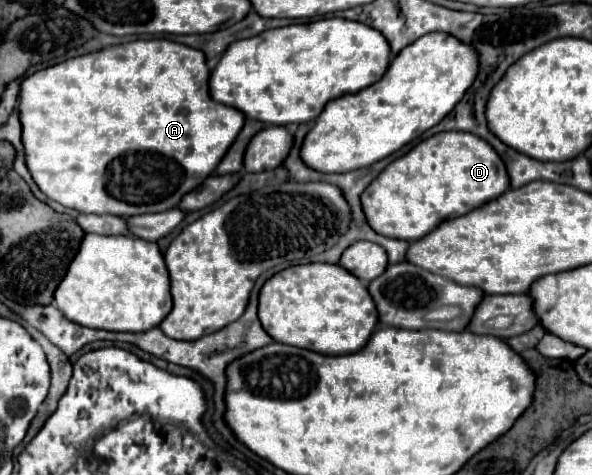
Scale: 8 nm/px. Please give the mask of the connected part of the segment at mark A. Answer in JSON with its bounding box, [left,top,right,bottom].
[20,39,244,215]

